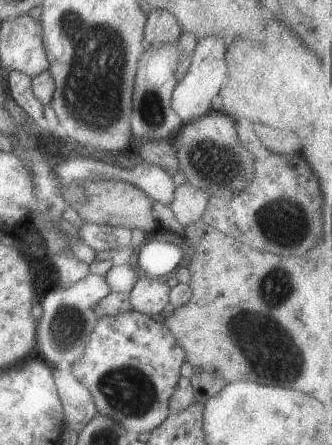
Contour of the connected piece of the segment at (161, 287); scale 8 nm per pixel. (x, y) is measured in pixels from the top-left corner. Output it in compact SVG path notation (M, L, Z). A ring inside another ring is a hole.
M152 277L137 278L128 296L131 309L148 316L163 314L169 304L168 285Z

